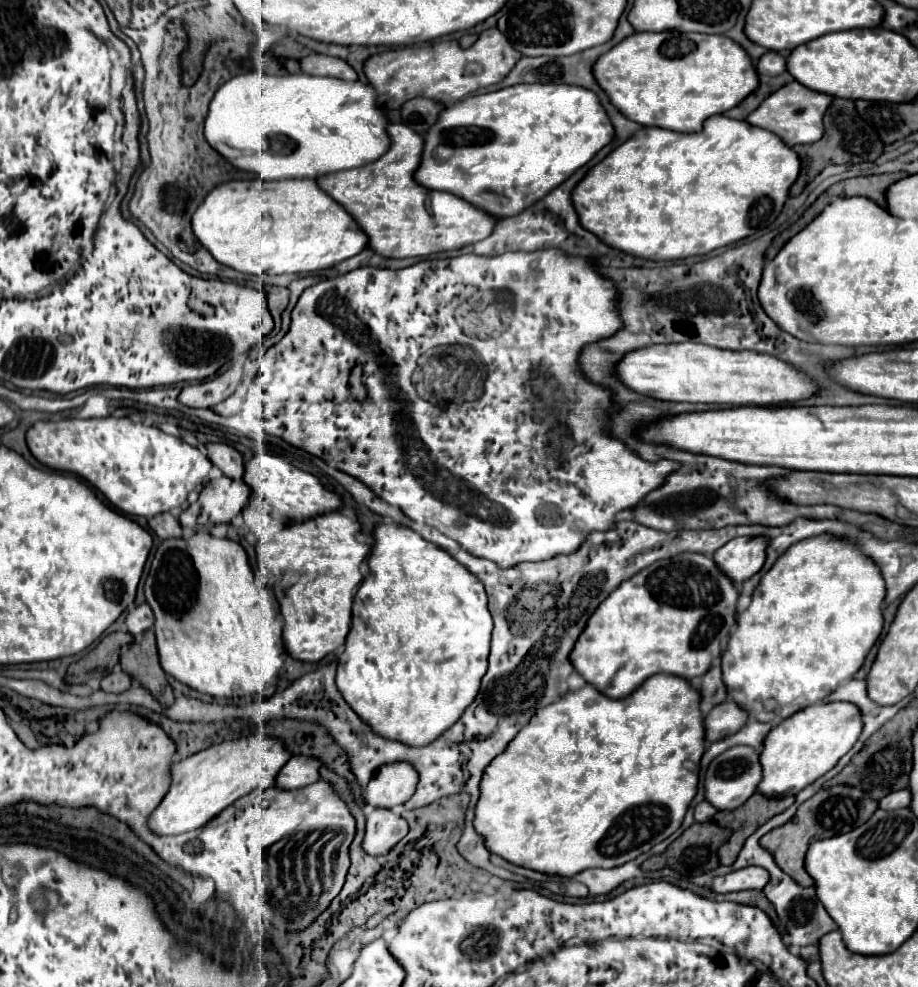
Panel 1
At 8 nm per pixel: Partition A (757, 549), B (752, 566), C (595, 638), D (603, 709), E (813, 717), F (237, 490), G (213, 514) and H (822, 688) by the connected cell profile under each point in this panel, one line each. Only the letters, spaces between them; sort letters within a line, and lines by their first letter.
A B
C
D
E
F G
H

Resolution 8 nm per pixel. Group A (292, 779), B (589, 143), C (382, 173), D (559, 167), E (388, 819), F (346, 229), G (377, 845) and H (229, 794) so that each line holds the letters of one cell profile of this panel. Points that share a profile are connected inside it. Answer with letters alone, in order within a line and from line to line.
A
B D
C
E G
F
H

